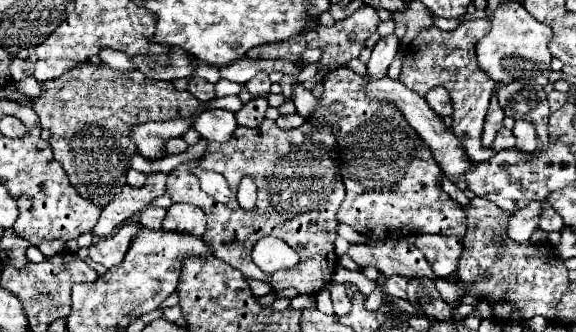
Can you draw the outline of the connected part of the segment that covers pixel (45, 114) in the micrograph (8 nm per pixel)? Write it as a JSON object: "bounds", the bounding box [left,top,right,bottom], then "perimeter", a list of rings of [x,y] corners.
{"bounds":[18,65,242,207],"perimeter":[[[84,65],[82,69],[70,69],[70,73],[64,73],[58,79],[52,81],[42,81],[42,95],[36,99],[22,97],[18,99],[20,103],[26,103],[32,107],[40,119],[40,127],[50,131],[50,147],[54,151],[56,161],[62,163],[64,171],[72,179],[74,187],[100,187],[104,191],[94,193],[92,201],[100,207],[108,205],[116,195],[118,189],[126,185],[126,173],[130,169],[130,159],[138,151],[136,143],[130,139],[130,131],[134,125],[148,123],[148,121],[166,121],[166,119],[176,119],[176,117],[192,117],[200,107],[204,109],[228,109],[236,113],[242,107],[242,101],[238,97],[222,97],[222,99],[212,99],[208,103],[198,101],[196,97],[190,97],[188,91],[178,91],[174,85],[168,81],[150,81],[144,77],[140,71],[130,71],[130,73],[120,73],[110,69],[108,65]]]}

